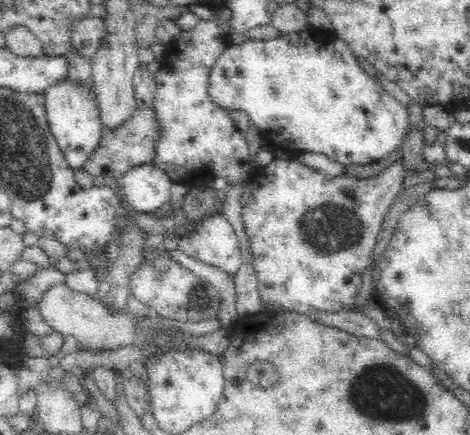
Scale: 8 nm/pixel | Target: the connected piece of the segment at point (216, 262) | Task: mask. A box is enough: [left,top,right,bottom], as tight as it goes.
[178,214,242,276]

